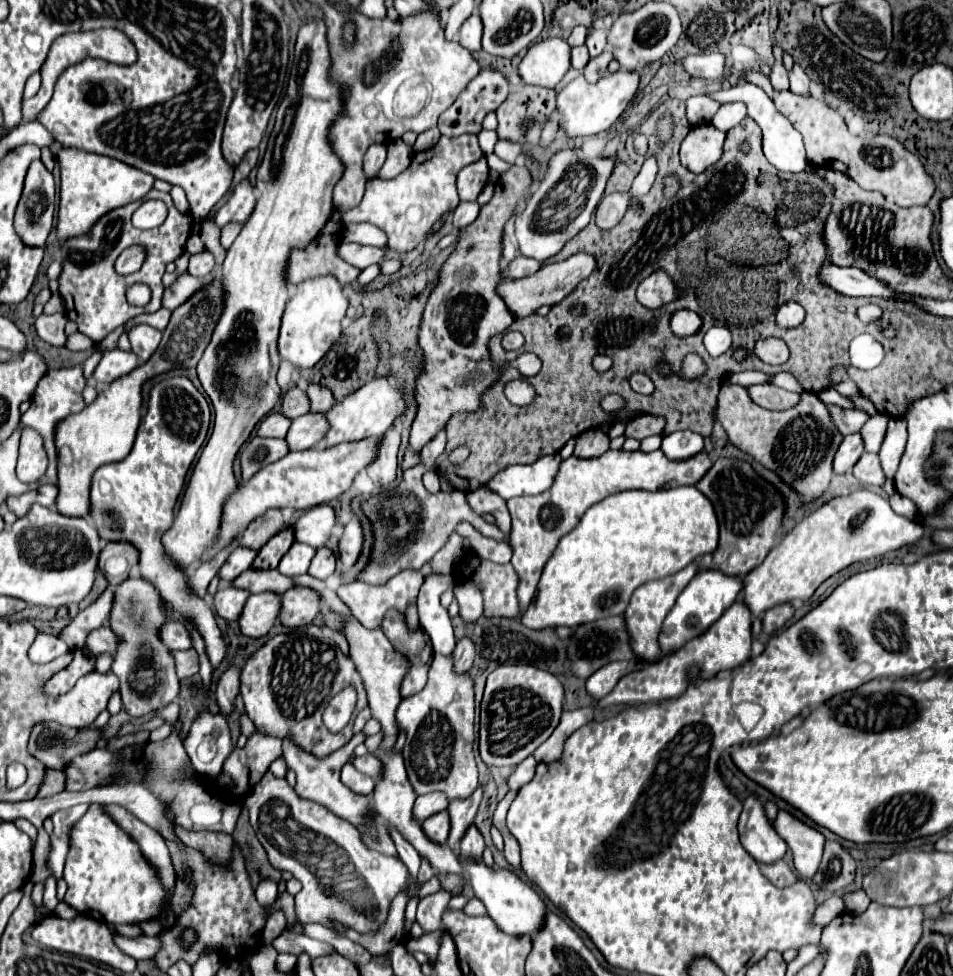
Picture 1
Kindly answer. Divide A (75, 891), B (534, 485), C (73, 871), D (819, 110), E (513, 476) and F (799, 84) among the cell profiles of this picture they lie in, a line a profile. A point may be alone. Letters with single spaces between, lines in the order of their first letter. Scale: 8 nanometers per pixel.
A C
B E
D
F

